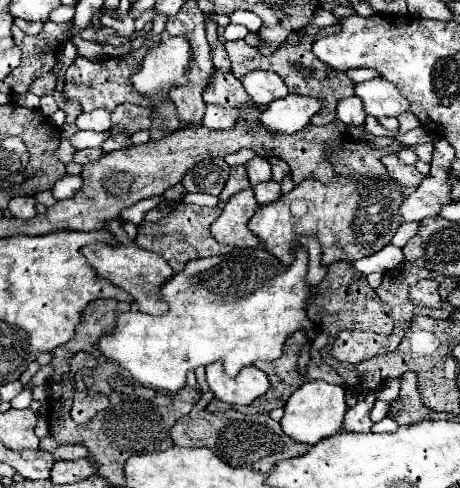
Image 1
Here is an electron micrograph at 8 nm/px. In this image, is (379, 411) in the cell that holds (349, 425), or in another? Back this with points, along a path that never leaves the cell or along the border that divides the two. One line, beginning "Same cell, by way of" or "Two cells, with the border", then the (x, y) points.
Two cells, with the border (373, 424), (370, 417), (370, 413), (377, 399)

